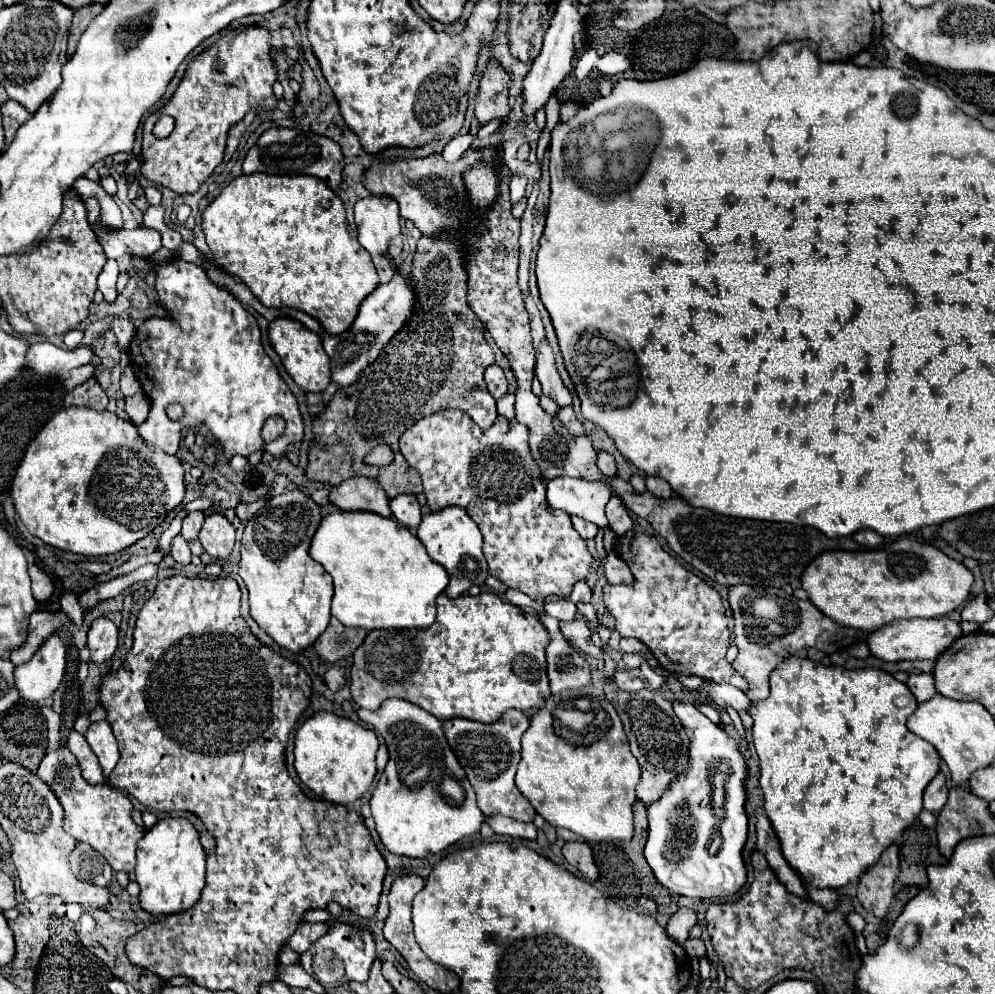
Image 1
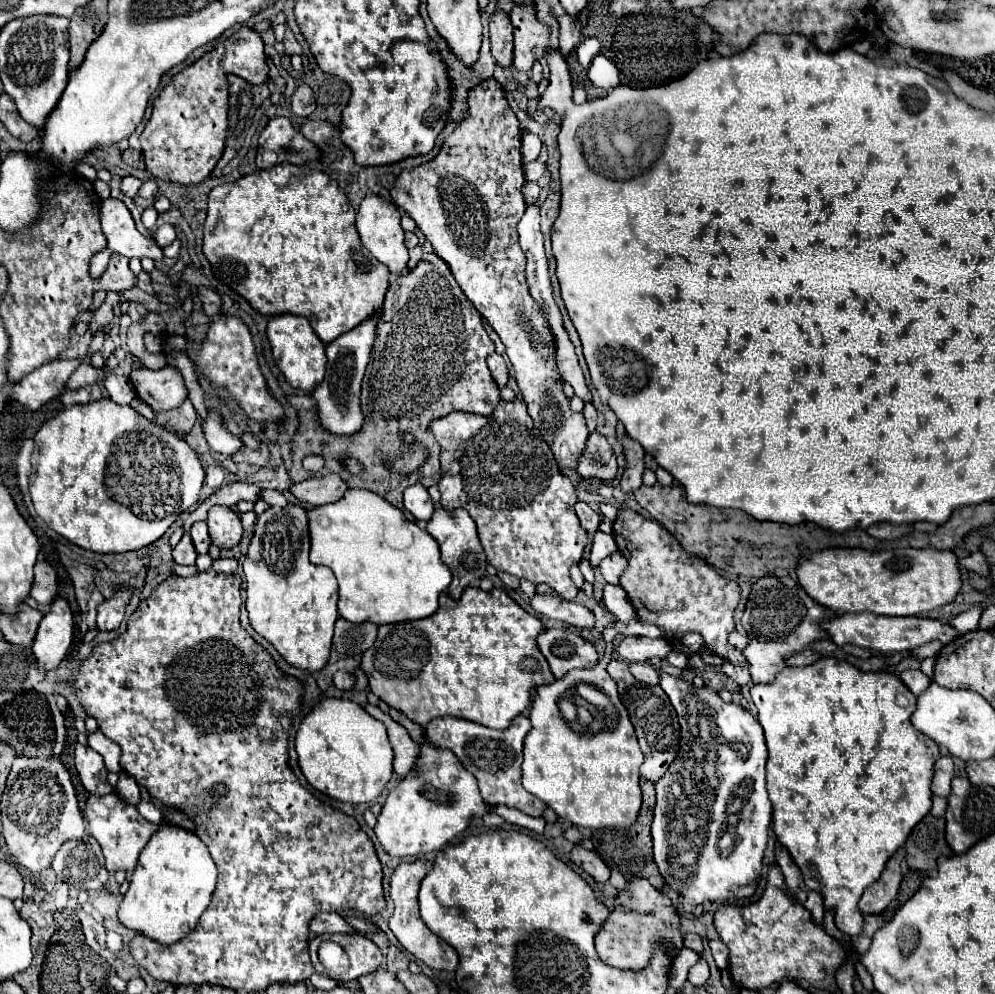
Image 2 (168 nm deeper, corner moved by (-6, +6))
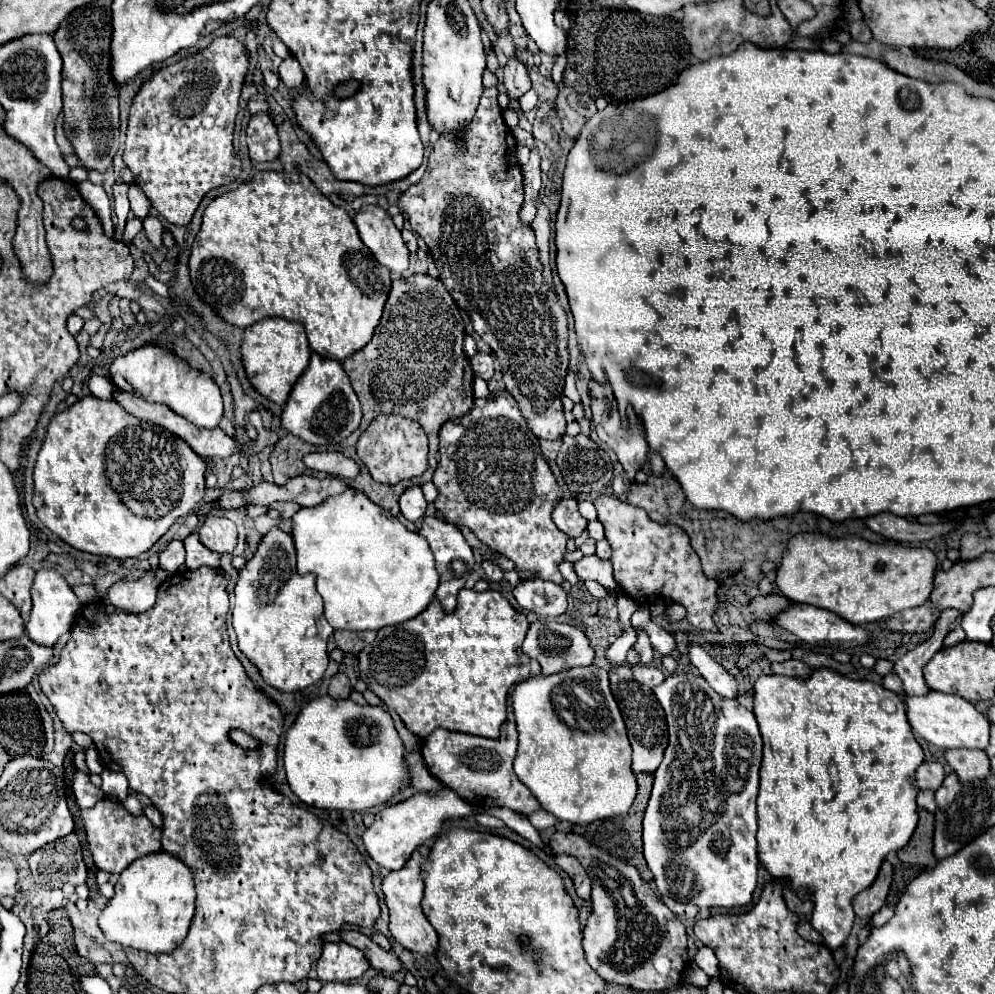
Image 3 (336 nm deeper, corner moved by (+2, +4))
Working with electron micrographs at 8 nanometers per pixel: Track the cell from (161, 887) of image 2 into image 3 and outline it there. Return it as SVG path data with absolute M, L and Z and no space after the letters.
M154 852L154 856L134 860L134 864L118 876L114 888L116 894L108 900L98 920L108 940L150 954L172 952L180 946L196 908L194 874L190 874L188 864L182 864L178 856L168 856L168 852Z

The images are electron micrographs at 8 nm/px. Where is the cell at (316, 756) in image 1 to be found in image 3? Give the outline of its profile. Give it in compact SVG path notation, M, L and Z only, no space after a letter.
M320 696L310 700L300 710L296 722L288 730L284 746L284 766L290 788L304 804L324 810L364 812L366 808L388 802L402 786L408 784L402 754L402 740L394 728L390 714L384 708L372 708L368 704L360 706L352 700L334 700L330 696Z

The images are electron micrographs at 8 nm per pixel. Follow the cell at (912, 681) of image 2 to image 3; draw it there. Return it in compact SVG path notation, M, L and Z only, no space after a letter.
M888 672L886 676L884 676L884 688L888 688L888 690L892 690L892 692L896 692L900 698L904 698L906 696L906 692L904 692L904 686L902 686L902 680L898 678L898 674L896 672Z

